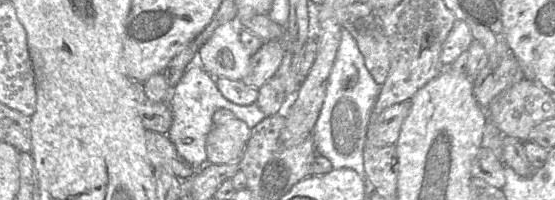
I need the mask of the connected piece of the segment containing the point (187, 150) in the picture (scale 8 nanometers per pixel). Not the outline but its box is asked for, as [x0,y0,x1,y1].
[167,61,267,169]

